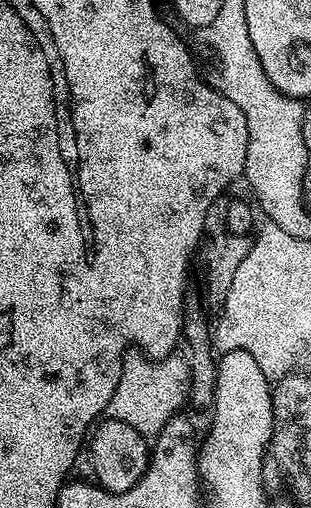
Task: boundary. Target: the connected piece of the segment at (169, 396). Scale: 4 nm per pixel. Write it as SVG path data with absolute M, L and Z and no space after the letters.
M131 350L123 357L123 369L119 372L117 390L113 390L113 398L109 398L106 419L119 419L135 427L144 438L154 438L159 431L171 421L172 416L180 411L182 404L188 403L187 387L191 381L191 369L188 361L179 354L169 354L163 360L153 360L150 355L139 350Z

